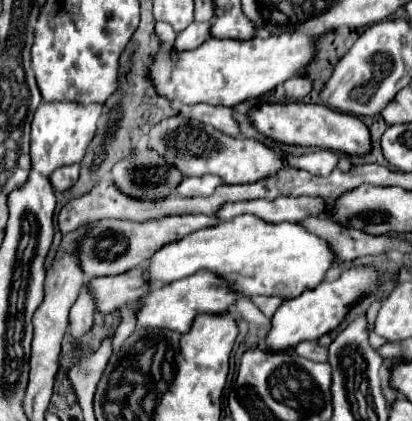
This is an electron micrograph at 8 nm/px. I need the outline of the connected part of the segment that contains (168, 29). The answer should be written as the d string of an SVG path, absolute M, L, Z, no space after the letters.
M159 21L157 25L155 25L155 31L157 31L157 35L159 35L159 39L161 39L161 43L167 43L167 45L173 45L173 41L175 41L175 31L173 31L173 27L171 25L167 25L167 23L163 23L163 21Z

